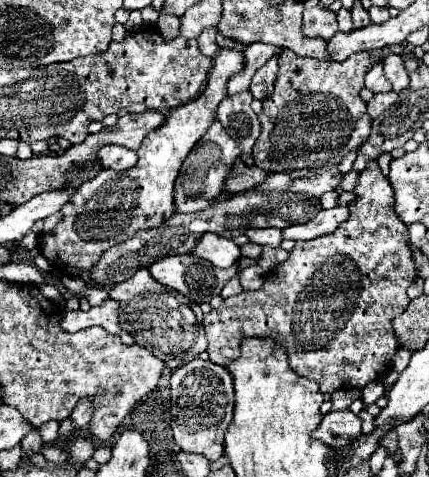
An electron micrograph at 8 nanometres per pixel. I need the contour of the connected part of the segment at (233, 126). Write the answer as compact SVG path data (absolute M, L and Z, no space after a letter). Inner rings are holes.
M242 92L226 96L218 106L218 120L226 128L228 136L232 136L236 144L240 144L242 160L246 160L246 156L252 154L252 146L260 136L260 120L250 108L252 98L254 96L250 92Z

